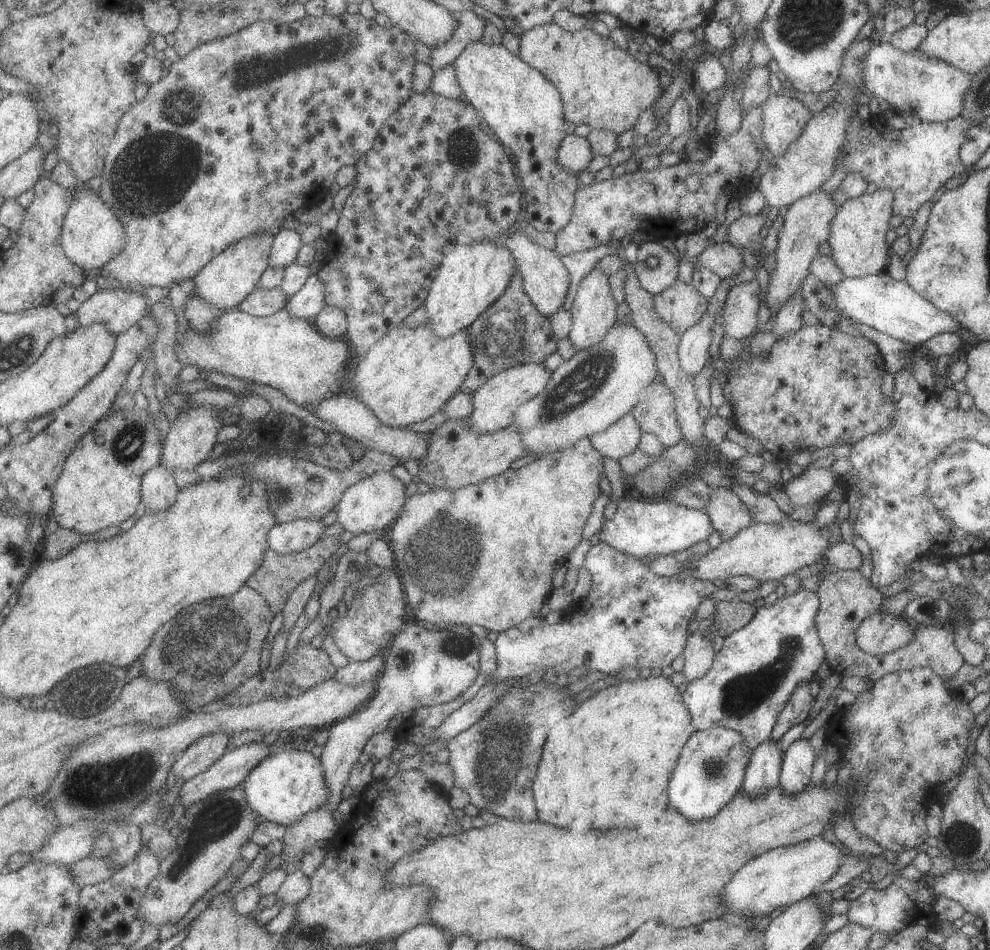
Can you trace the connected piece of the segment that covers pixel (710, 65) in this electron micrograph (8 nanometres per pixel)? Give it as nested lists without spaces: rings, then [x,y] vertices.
[[[703,55],[692,71],[692,82],[704,95],[721,92],[728,84],[727,70],[716,56]]]

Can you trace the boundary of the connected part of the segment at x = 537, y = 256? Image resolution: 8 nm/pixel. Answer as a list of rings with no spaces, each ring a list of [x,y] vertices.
[[[524,227],[513,235],[505,237],[504,244],[512,254],[512,258],[523,277],[525,294],[530,298],[536,310],[542,316],[550,319],[552,314],[564,305],[570,285],[569,273],[560,260],[560,255],[555,250],[548,250],[548,248],[532,242],[532,238],[528,238]]]

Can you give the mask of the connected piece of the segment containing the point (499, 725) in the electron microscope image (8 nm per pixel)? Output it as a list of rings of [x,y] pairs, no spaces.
[[[544,678],[535,684],[520,679],[476,724],[448,742],[447,764],[452,767],[454,784],[468,794],[470,804],[502,819],[539,821],[533,783],[549,731],[580,706],[570,689],[546,682]]]

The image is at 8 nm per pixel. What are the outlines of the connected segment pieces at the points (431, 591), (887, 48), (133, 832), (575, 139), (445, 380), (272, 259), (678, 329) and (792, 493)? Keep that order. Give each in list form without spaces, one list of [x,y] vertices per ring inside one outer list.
[[[588,437],[578,440],[576,445],[566,450],[558,450],[545,454],[519,470],[509,469],[503,474],[494,476],[484,482],[469,485],[456,491],[449,489],[431,488],[426,494],[414,494],[407,498],[404,510],[397,520],[389,527],[387,539],[393,550],[396,561],[396,572],[405,588],[407,604],[414,610],[414,618],[424,626],[434,629],[449,629],[450,625],[482,626],[489,631],[509,630],[518,626],[528,618],[541,617],[540,609],[547,600],[553,588],[553,572],[556,568],[566,565],[568,554],[583,539],[582,533],[586,522],[592,515],[595,500],[601,495],[600,479],[605,473],[603,457],[594,449]]]
[[[889,43],[874,45],[862,60],[865,91],[878,100],[885,100],[897,114],[907,112],[917,120],[942,123],[957,118],[962,112],[964,96],[972,84],[972,76],[946,64],[924,56],[920,50],[902,52]]]
[[[122,822],[109,832],[114,850],[110,852],[110,860],[114,866],[122,868],[132,862],[143,846],[141,828],[134,824]]]
[[[570,134],[562,140],[556,158],[561,168],[577,174],[586,171],[595,156],[587,138]]]
[[[426,323],[418,328],[402,324],[360,356],[350,384],[356,393],[354,398],[370,408],[384,426],[405,429],[438,413],[453,395],[459,393],[472,364],[474,348],[468,340],[468,329],[448,338],[438,338]]]
[[[280,230],[272,240],[268,266],[270,268],[285,268],[296,261],[296,256],[302,248],[302,230]]]
[[[677,279],[660,294],[653,295],[653,304],[662,322],[681,336],[702,320],[708,300],[692,284]]]
[[[809,467],[805,473],[782,486],[792,506],[824,503],[826,495],[840,486],[842,476],[830,468]]]

